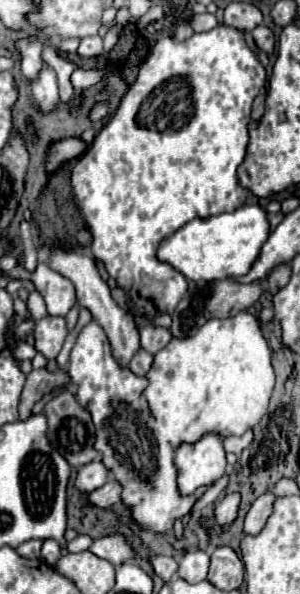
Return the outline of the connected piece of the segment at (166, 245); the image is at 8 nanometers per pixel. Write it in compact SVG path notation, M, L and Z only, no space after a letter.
M241 206L227 214L195 218L165 238L157 248L157 260L173 266L187 280L237 278L249 272L263 242L269 236L267 212L261 206Z

